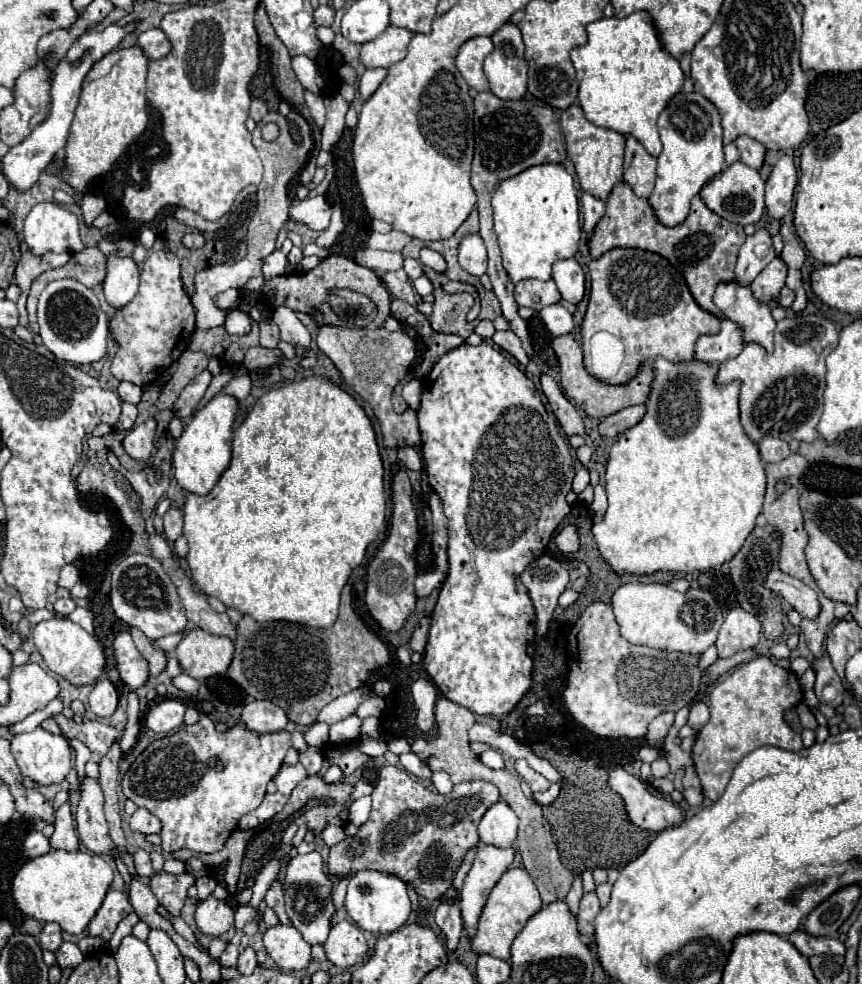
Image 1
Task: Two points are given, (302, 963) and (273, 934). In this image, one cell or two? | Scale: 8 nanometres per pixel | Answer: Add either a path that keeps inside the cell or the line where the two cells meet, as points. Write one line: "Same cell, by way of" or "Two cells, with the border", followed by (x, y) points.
Same cell, by way of (281, 952)

